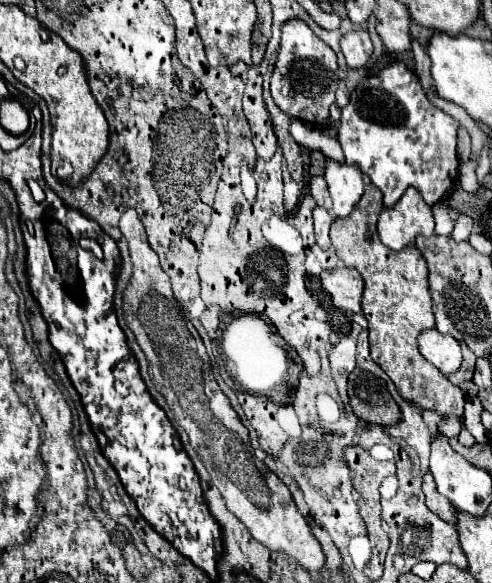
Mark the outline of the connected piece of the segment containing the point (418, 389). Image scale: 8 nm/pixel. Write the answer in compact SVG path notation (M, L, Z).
M367 185L363 197L345 219L335 219L331 225L331 241L337 257L351 269L357 269L365 281L363 291L363 315L369 321L369 345L371 357L397 385L399 393L421 409L445 413L447 421L439 425L439 431L447 438L458 437L459 417L463 415L465 395L459 387L447 381L435 365L431 365L417 349L417 335L423 329L435 325L427 283L427 263L415 245L401 251L387 249L377 235L376 223L383 211L383 199L375 185Z

